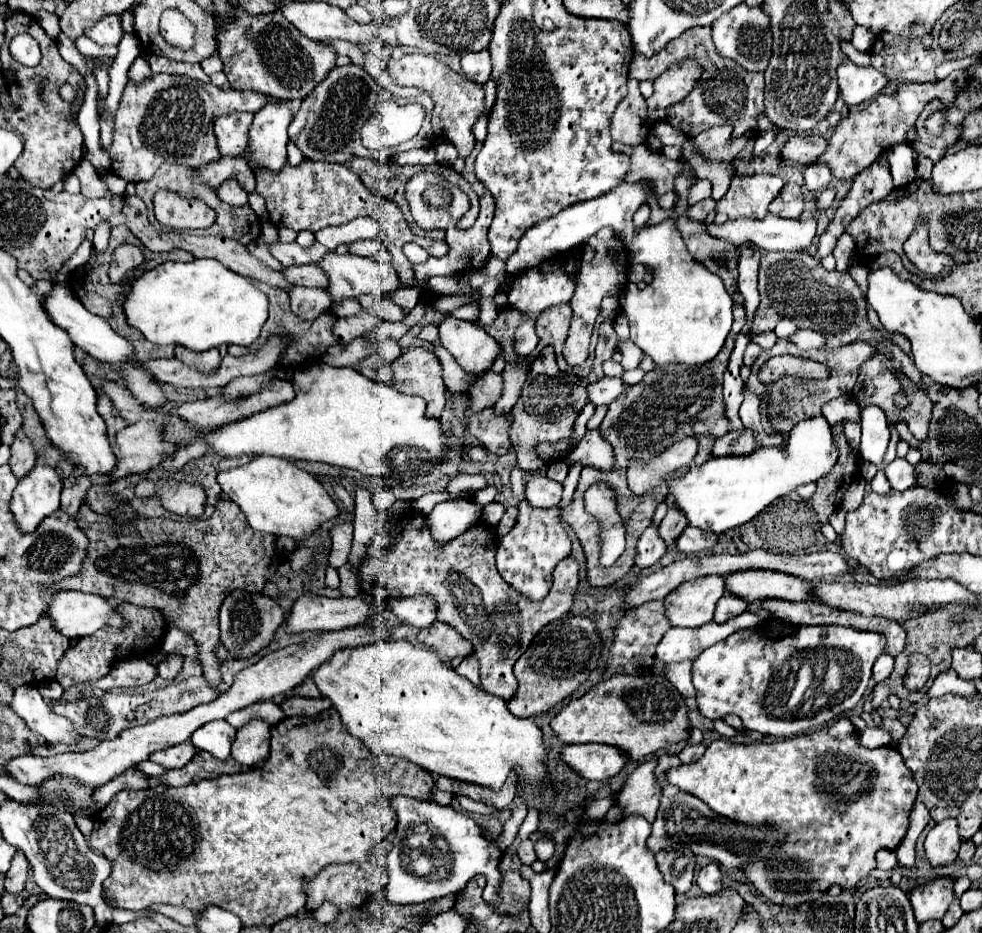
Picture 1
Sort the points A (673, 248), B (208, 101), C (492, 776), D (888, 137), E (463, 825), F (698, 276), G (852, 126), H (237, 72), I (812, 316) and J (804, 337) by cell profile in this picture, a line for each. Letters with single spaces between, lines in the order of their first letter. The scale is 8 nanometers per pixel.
A F
B
C
D G
E
H
I
J

